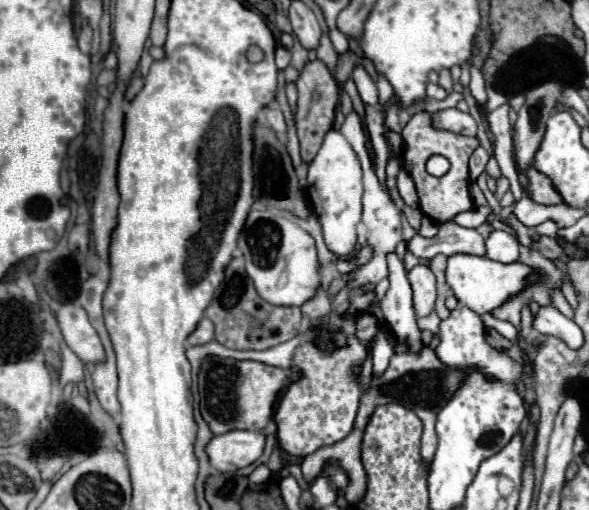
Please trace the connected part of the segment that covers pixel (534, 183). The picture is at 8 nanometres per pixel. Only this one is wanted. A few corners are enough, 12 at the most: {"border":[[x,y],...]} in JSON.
{"border":[[528,170],[528,194],[538,204],[560,204],[560,194],[544,174]]}

